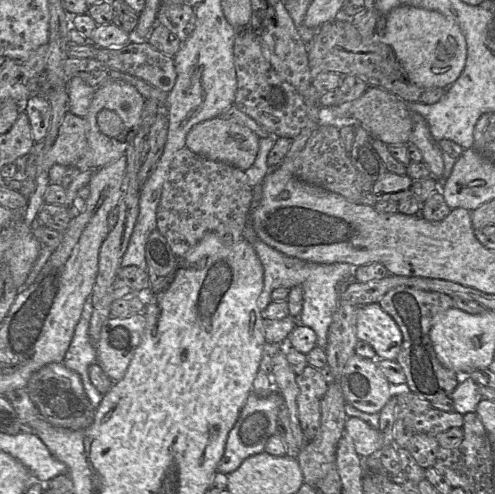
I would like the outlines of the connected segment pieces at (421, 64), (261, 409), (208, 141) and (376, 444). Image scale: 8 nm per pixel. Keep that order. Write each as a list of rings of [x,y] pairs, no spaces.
[[[413,6],[392,9],[381,40],[392,48],[407,78],[418,86],[448,88],[465,67],[466,39],[452,19],[437,11]]]
[[[276,390],[266,396],[251,392],[243,405],[236,423],[229,431],[224,454],[217,470],[225,474],[235,471],[249,456],[264,451],[268,438],[278,432],[278,414],[282,405],[282,396]]]
[[[215,117],[191,128],[186,137],[186,147],[200,156],[246,171],[256,160],[259,140],[260,137],[249,128],[232,120]]]
[[[348,417],[344,432],[352,438],[355,450],[362,459],[377,455],[383,448],[379,431],[360,418]]]

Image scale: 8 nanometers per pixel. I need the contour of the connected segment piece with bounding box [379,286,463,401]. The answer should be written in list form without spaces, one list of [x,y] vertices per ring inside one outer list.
[[[399,286],[387,292],[379,304],[395,320],[402,332],[403,339],[396,362],[404,371],[406,391],[411,391],[428,401],[450,397],[463,375],[439,362],[430,339],[430,330],[441,314],[454,307],[453,298],[444,293]]]

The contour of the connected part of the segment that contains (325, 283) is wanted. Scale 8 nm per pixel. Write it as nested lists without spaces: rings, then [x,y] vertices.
[[[249,220],[244,228],[243,236],[255,249],[264,268],[264,287],[258,299],[260,311],[265,310],[272,302],[271,294],[274,289],[287,288],[290,290],[294,286],[300,286],[303,290],[304,301],[299,323],[313,329],[317,335],[317,346],[325,349],[328,329],[332,322],[333,314],[339,305],[340,285],[343,285],[345,281],[354,280],[357,266],[349,263],[319,264],[285,255],[261,241]]]

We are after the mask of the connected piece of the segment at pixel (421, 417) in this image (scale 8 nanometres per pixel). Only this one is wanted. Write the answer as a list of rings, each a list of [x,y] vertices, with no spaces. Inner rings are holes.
[[[431,407],[422,414],[412,414],[412,426],[415,433],[436,437],[453,427],[463,426],[463,415],[456,412],[445,412]]]

